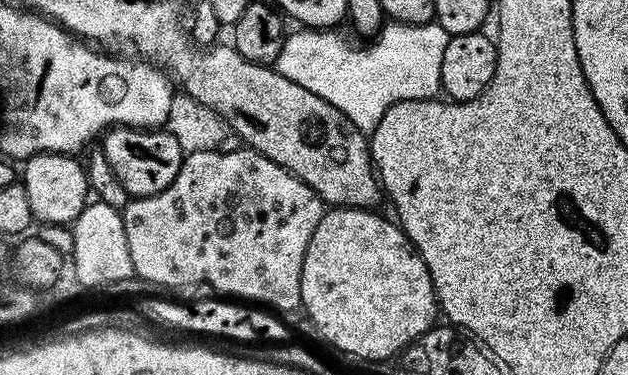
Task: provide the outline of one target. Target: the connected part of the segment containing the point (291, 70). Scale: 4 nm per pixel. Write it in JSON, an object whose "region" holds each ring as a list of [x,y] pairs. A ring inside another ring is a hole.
{"region":[[[401,23],[383,24],[382,30],[376,34],[372,43],[362,43],[357,49],[349,45],[338,31],[323,31],[302,27],[299,33],[291,32],[282,45],[276,62],[276,68],[284,79],[292,79],[292,83],[300,83],[304,91],[312,91],[312,95],[320,95],[324,103],[332,103],[336,111],[340,111],[348,120],[364,134],[371,134],[380,123],[384,111],[401,101],[425,101],[433,98],[442,88],[440,79],[440,63],[444,59],[444,47],[448,47],[451,34],[444,31],[437,23],[429,25],[403,25]]]}

